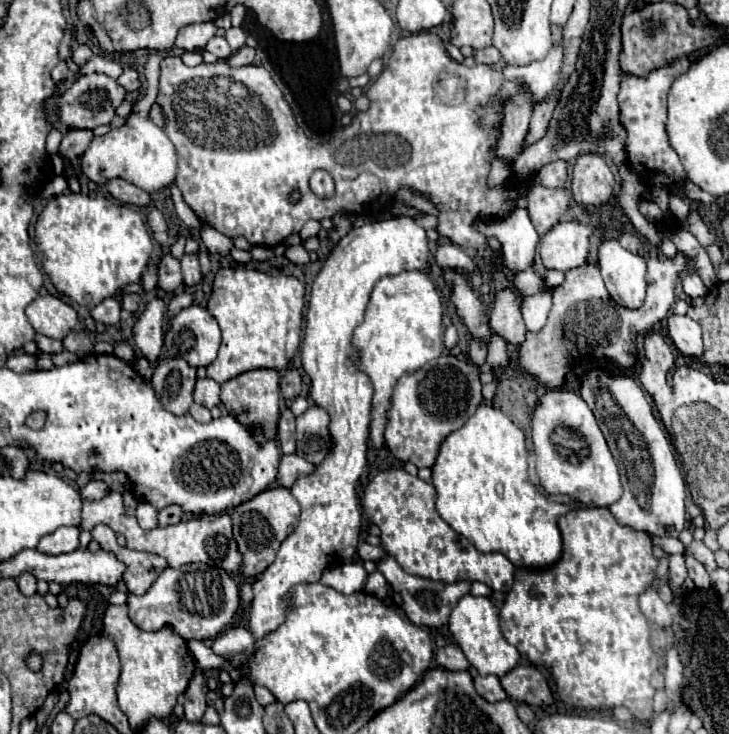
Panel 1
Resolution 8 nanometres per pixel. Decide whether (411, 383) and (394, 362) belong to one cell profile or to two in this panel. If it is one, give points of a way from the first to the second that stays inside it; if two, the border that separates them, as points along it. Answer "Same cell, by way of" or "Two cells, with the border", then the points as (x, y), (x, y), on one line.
Two cells, with the border (391, 402), (398, 380), (403, 375), (413, 374), (415, 371), (420, 370), (424, 364), (430, 362)

